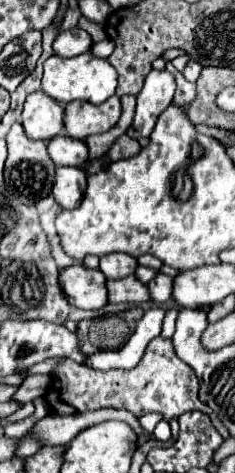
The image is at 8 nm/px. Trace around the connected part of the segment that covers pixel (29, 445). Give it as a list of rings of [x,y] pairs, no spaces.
[[[24,438],[22,442],[20,442],[20,446],[18,446],[18,452],[16,452],[16,456],[32,456],[34,452],[38,452],[38,448],[40,448],[40,444],[36,442],[36,440],[32,440],[32,438]]]

